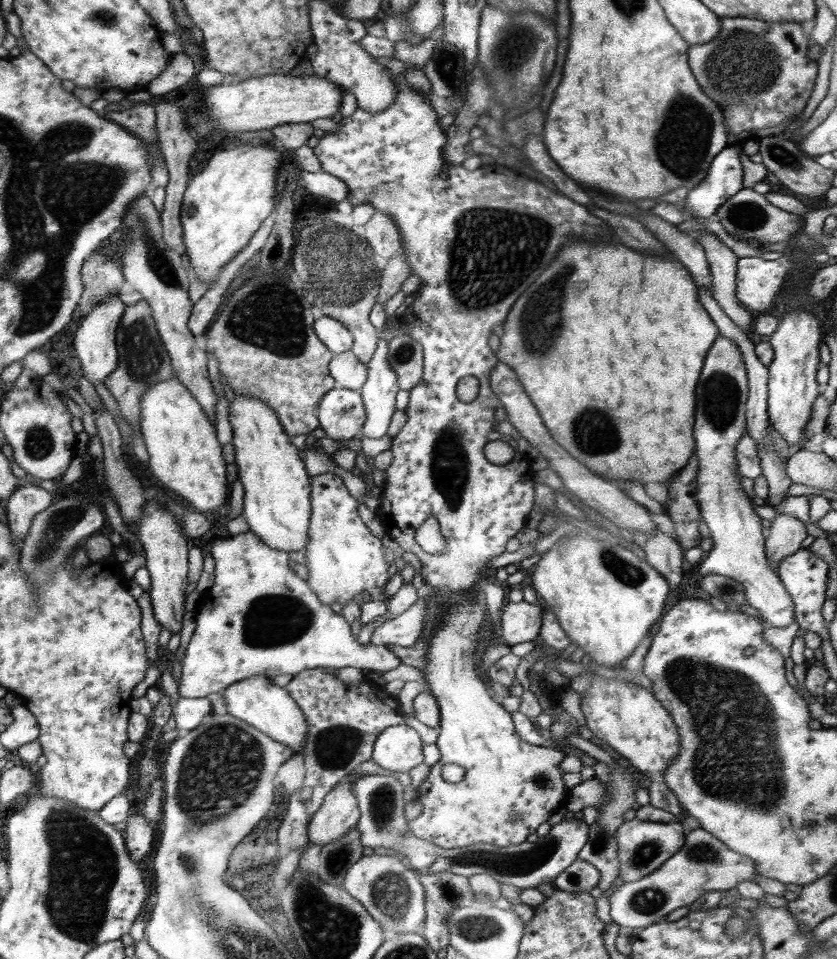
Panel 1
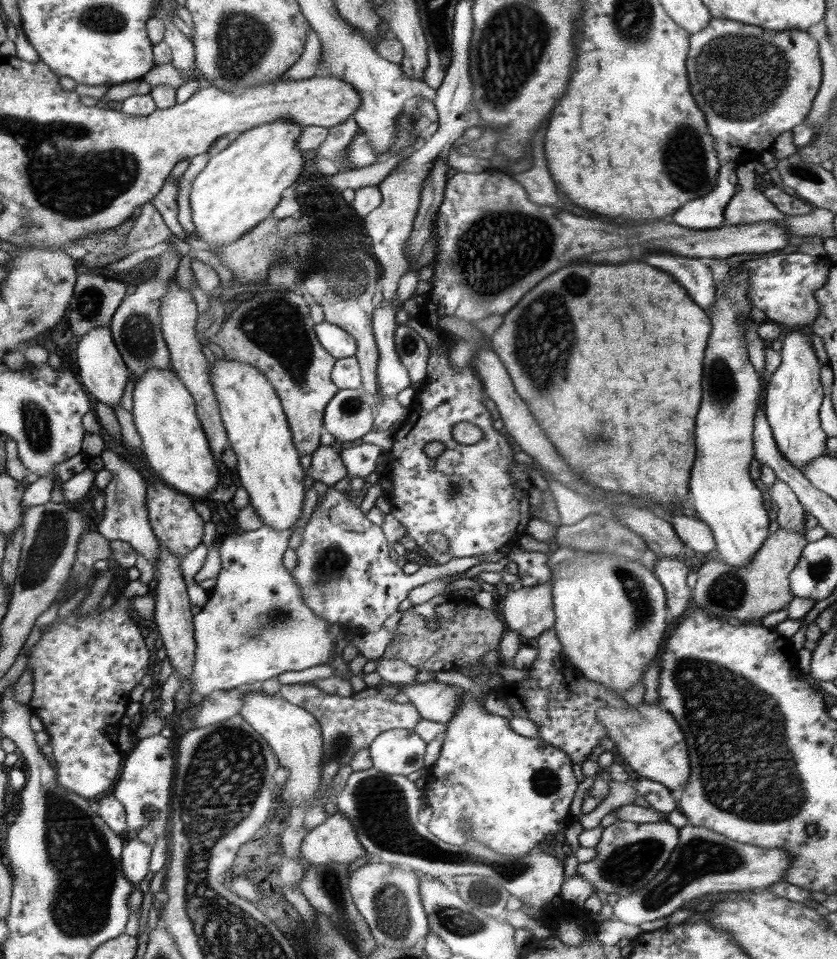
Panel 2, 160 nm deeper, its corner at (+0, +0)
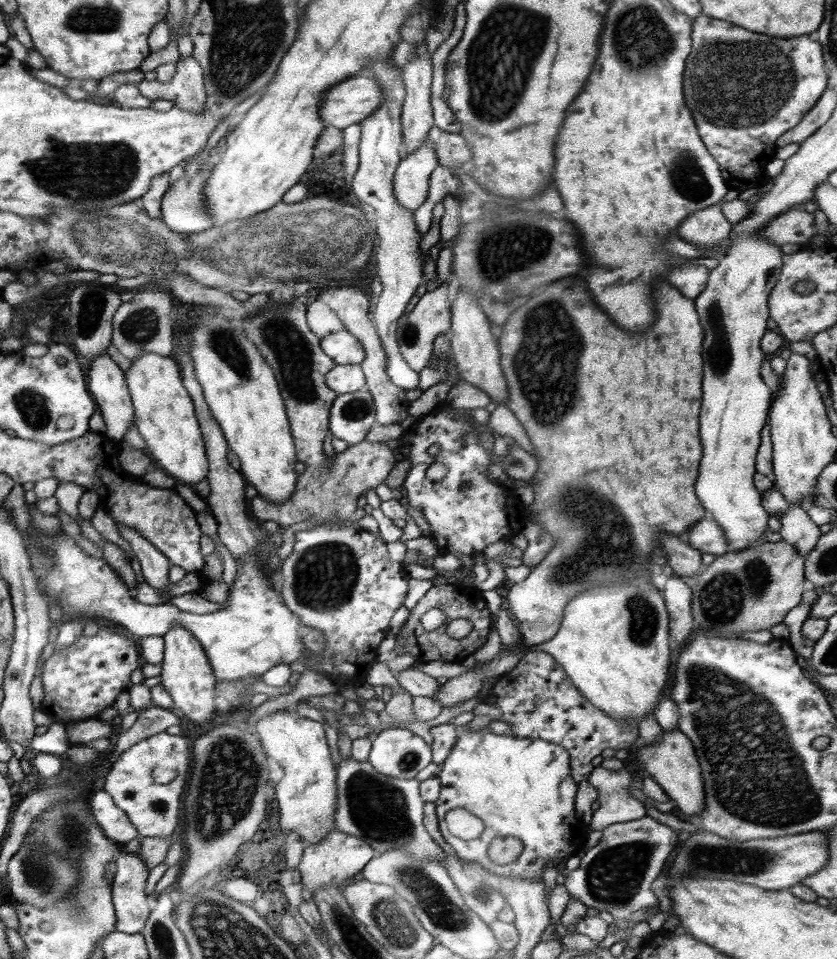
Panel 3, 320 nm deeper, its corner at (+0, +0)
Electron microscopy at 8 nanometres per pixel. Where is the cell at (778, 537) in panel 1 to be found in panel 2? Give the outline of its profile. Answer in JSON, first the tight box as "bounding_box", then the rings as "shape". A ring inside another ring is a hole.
{"bounding_box":[691,527,806,624],"shape":[[[780,527],[768,535],[752,562],[744,568],[732,568],[718,558],[706,562],[697,570],[697,582],[691,592],[692,606],[720,620],[736,618],[741,624],[760,623],[766,615],[786,608],[792,601],[789,576],[806,546],[805,532]]]}

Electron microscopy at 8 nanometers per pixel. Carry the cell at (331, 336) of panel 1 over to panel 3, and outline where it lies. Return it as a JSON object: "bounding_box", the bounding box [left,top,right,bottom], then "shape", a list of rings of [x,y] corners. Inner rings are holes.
{"bounding_box":[320,330,365,365],"shape":[[[347,330],[333,332],[320,340],[321,349],[335,362],[359,365],[365,357],[362,343]]]}

